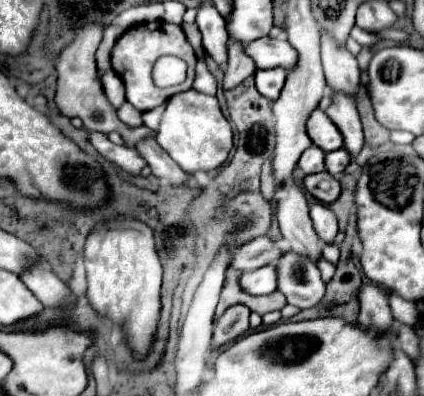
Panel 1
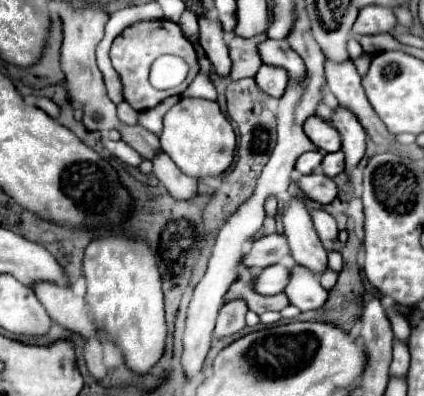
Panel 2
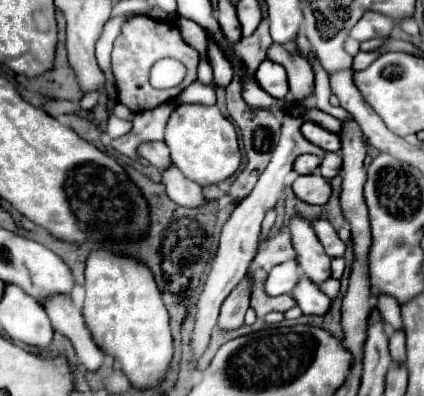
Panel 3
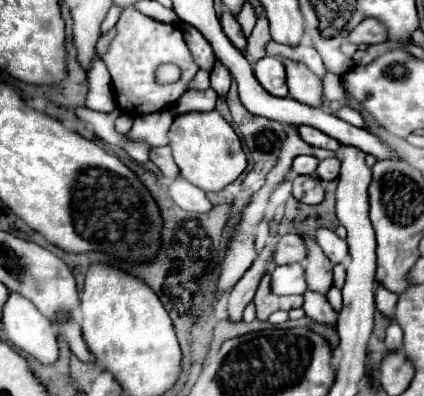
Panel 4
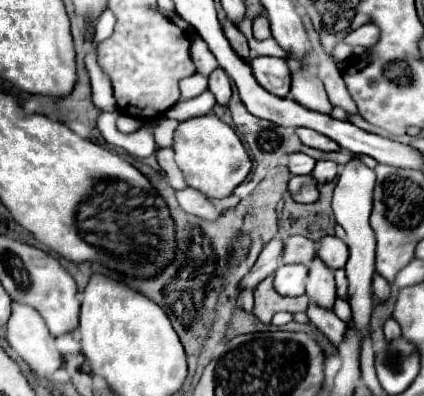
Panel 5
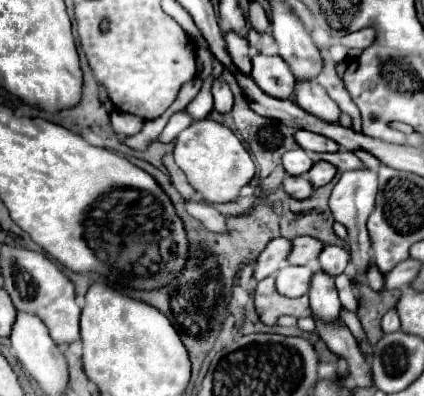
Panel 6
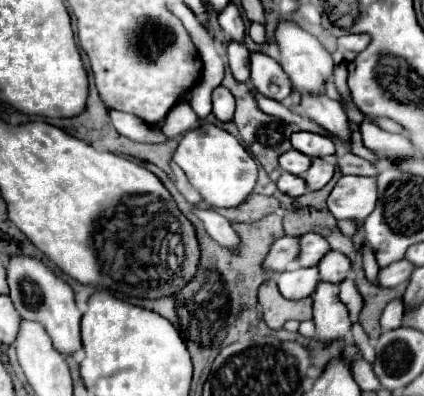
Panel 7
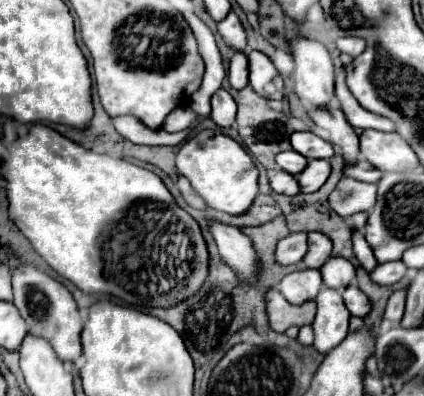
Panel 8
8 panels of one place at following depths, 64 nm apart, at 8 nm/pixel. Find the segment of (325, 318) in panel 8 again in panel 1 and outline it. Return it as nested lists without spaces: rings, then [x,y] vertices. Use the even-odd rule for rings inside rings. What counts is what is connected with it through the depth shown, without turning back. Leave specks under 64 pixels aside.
[[[290,178],[284,186],[276,188],[276,192],[288,192],[276,204],[276,218],[280,222],[284,240],[288,242],[288,250],[318,264],[318,260],[322,258],[322,242],[312,228],[304,190]]]

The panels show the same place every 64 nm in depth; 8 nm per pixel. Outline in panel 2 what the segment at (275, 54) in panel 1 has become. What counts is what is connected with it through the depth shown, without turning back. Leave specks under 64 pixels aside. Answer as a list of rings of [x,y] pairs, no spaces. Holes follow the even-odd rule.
[[[266,40],[258,46],[260,58],[264,64],[282,66],[288,70],[292,82],[302,82],[306,76],[304,60],[286,44],[286,40]]]

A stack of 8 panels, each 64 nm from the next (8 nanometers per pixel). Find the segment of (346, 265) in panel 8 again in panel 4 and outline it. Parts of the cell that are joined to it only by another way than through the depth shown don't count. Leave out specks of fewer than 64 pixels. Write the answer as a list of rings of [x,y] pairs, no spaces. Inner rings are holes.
[[[328,228],[316,230],[316,244],[322,248],[332,264],[342,264],[348,256],[348,244]]]

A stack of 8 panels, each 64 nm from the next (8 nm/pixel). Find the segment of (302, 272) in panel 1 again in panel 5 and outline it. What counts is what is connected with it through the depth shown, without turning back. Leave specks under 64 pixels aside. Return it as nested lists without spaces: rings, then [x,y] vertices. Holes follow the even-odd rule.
[[[310,302],[310,306],[308,306],[308,318],[310,318],[310,322],[334,344],[334,346],[338,346],[338,344],[342,344],[344,342],[344,336],[346,336],[346,324],[334,314],[334,312],[330,312],[330,310],[324,310],[324,308],[318,308],[316,304],[312,304]]]

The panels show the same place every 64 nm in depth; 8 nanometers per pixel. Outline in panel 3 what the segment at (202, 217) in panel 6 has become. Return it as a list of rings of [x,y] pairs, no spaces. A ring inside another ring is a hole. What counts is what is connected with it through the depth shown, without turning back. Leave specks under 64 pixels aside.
[[[170,166],[168,170],[164,170],[162,178],[166,184],[166,194],[176,204],[180,204],[184,208],[200,208],[208,202],[202,194],[202,188],[198,184],[194,184],[192,180],[188,180],[176,166]]]

